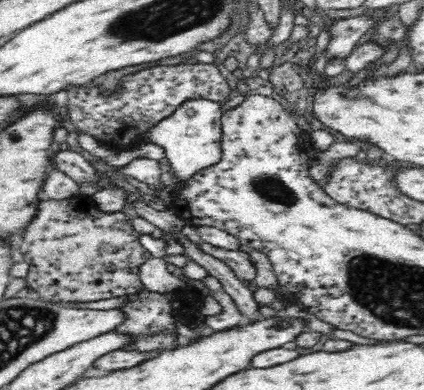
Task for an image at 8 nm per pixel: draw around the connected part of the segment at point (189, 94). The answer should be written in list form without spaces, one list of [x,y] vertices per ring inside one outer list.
[[[213,63],[151,64],[150,68],[123,76],[110,94],[102,90],[102,80],[98,78],[85,85],[68,85],[65,89],[68,90],[67,116],[72,126],[92,135],[104,146],[121,151],[148,144],[148,132],[186,102],[206,100],[224,104],[232,92],[230,84]]]

